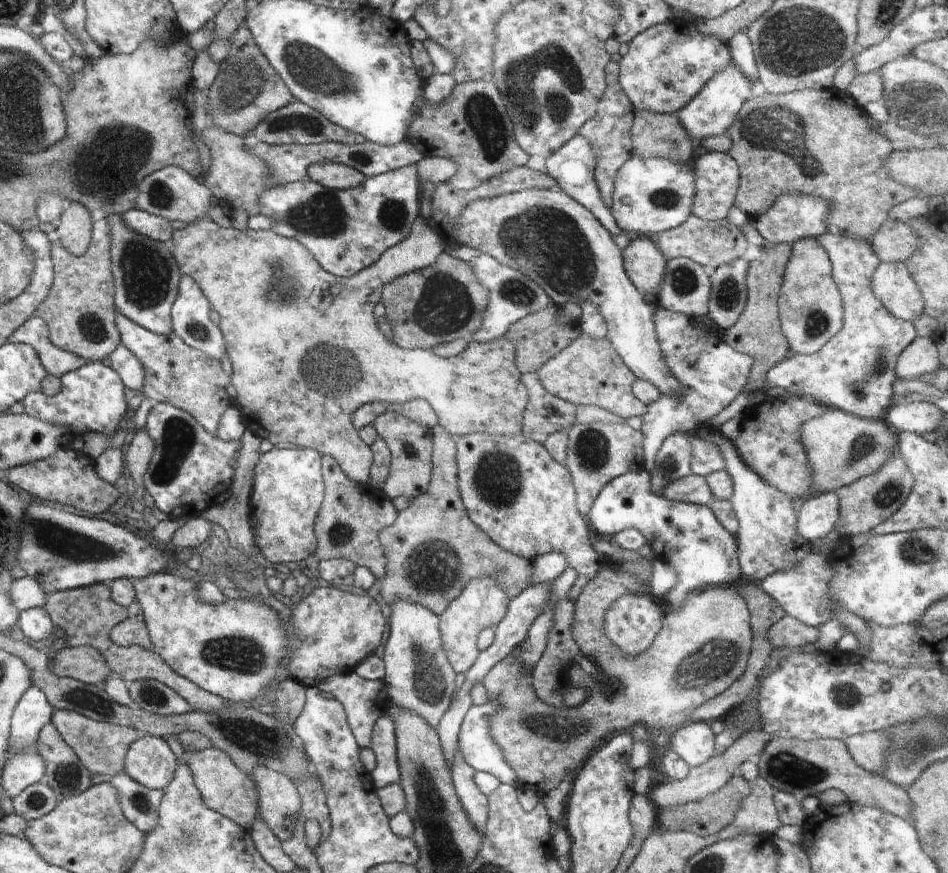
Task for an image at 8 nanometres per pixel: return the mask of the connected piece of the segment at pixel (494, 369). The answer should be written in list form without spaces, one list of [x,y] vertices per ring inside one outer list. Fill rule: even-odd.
[[[418,216],[416,218],[407,237],[404,237],[398,244],[395,244],[388,250],[385,250],[382,256],[368,268],[362,269],[359,273],[356,273],[348,279],[335,277],[329,272],[326,272],[303,244],[300,244],[300,242],[294,239],[280,236],[270,229],[253,230],[247,228],[245,230],[237,230],[233,227],[223,228],[212,220],[200,219],[199,221],[187,224],[185,228],[174,229],[170,242],[173,246],[172,254],[174,255],[174,260],[178,263],[181,274],[191,276],[198,283],[204,296],[210,303],[212,312],[216,311],[220,315],[218,327],[223,334],[225,350],[232,363],[232,373],[229,375],[229,378],[232,386],[236,389],[236,397],[233,403],[243,412],[245,428],[250,429],[262,440],[269,440],[273,445],[278,442],[292,442],[292,444],[298,444],[298,447],[308,447],[309,449],[317,450],[321,455],[331,456],[340,465],[340,468],[350,480],[364,485],[369,482],[369,470],[371,469],[373,456],[370,448],[359,438],[359,430],[355,429],[355,426],[351,423],[351,416],[355,410],[358,410],[358,408],[365,404],[376,401],[384,404],[402,404],[415,398],[421,398],[432,405],[438,417],[438,425],[456,438],[478,432],[508,436],[517,435],[518,433],[521,434],[523,412],[529,396],[527,388],[521,381],[521,372],[515,361],[514,341],[509,341],[504,337],[498,337],[489,341],[474,341],[470,339],[460,354],[444,358],[434,354],[434,352],[431,353],[428,349],[403,349],[396,343],[389,341],[379,329],[373,310],[374,306],[381,300],[381,292],[384,286],[392,282],[395,278],[434,264],[438,256],[445,252],[445,242],[431,229],[431,226],[425,221],[424,217]],[[264,302],[276,302],[276,304],[280,302],[280,306],[284,306],[280,310],[280,314],[276,312],[276,318],[274,318],[274,326],[280,328],[280,330],[270,330],[270,328],[264,330]]]

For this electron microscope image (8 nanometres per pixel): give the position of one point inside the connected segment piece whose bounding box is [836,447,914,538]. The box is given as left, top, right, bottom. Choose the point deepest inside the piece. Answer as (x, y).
(865, 503)

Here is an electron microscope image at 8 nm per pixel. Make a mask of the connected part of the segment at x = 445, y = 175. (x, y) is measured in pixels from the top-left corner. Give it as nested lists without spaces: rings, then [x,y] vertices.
[[[422,157],[416,165],[421,186],[424,190],[424,197],[432,187],[440,183],[448,183],[455,174],[453,160],[444,157]]]

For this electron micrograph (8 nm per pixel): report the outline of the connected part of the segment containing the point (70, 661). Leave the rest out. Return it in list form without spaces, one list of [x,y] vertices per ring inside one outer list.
[[[88,645],[59,649],[50,669],[56,676],[72,677],[89,685],[104,682],[111,672],[101,652]]]

